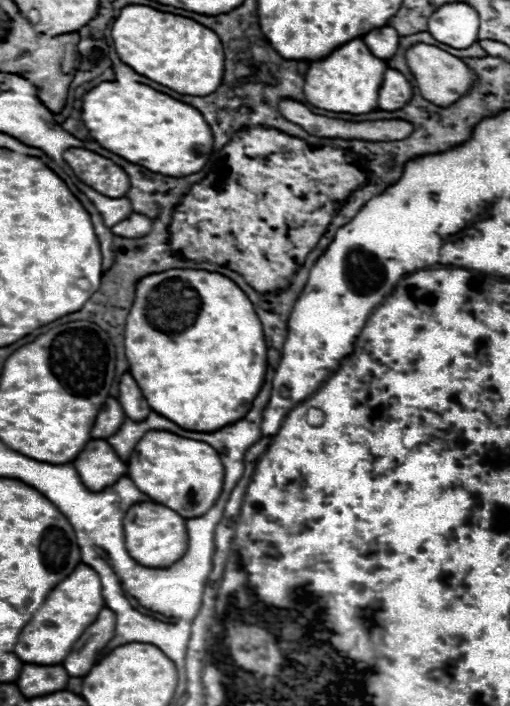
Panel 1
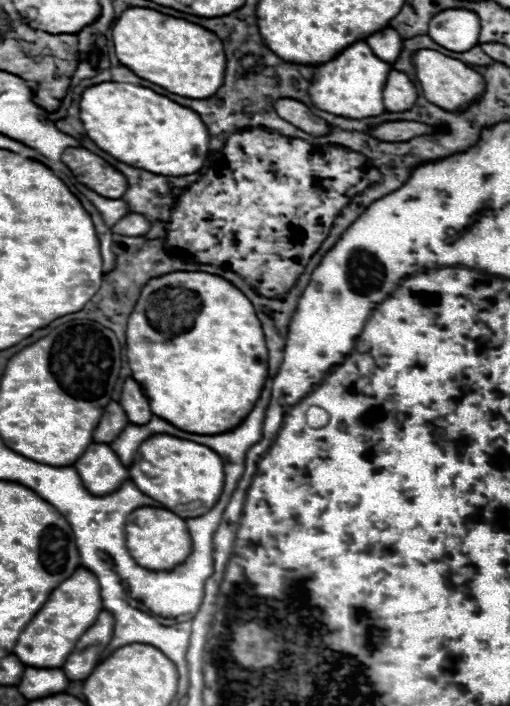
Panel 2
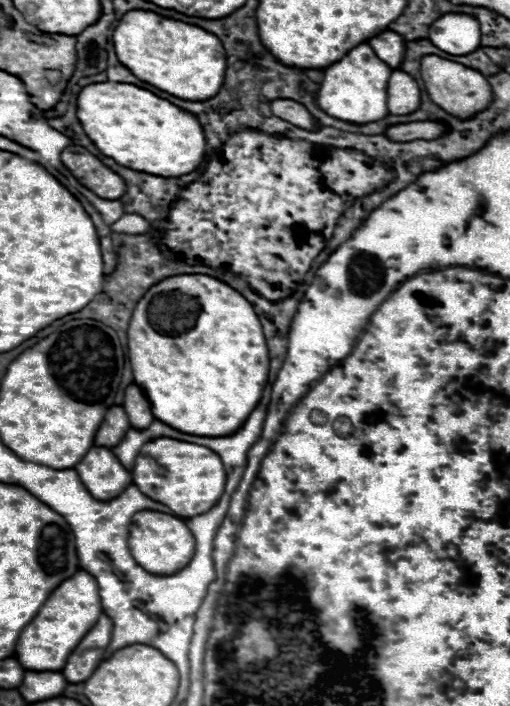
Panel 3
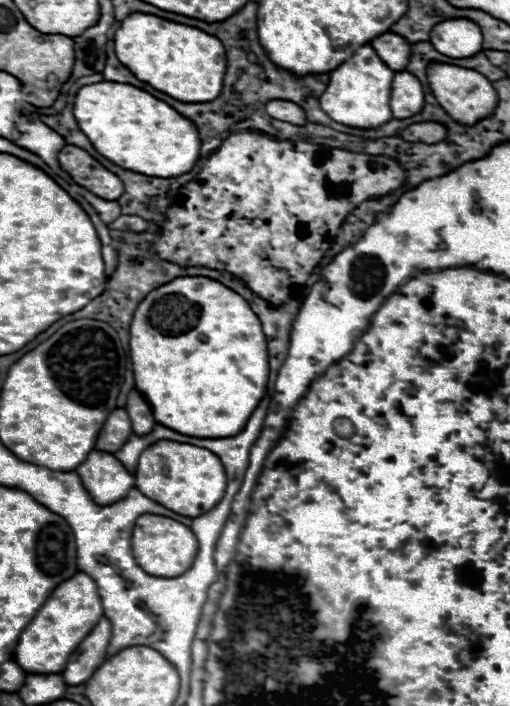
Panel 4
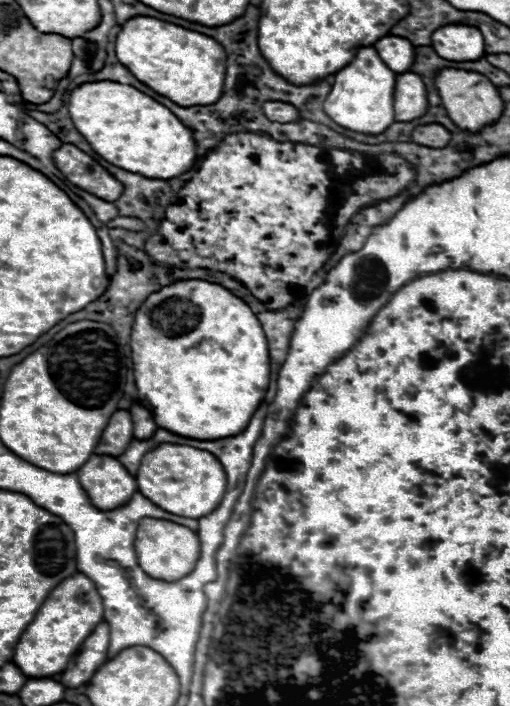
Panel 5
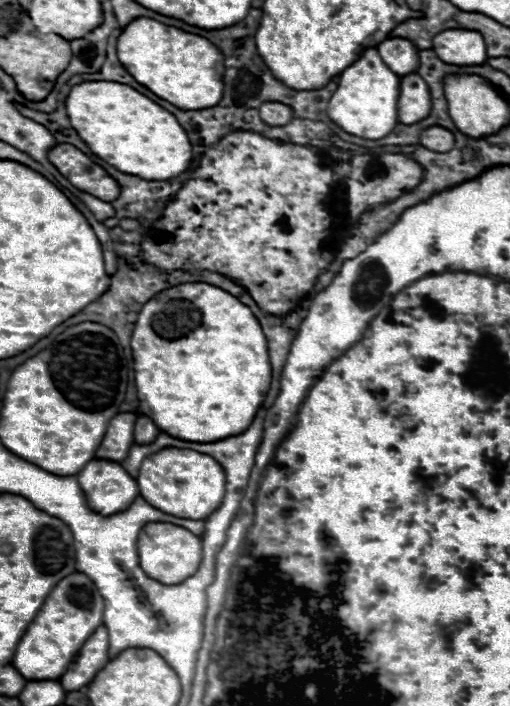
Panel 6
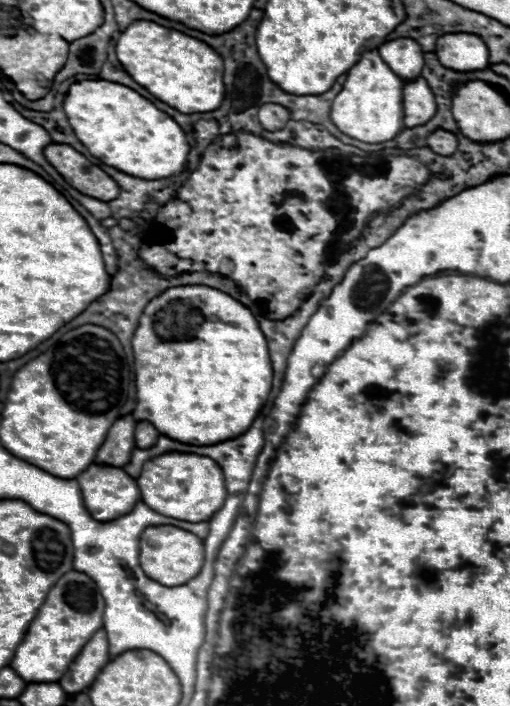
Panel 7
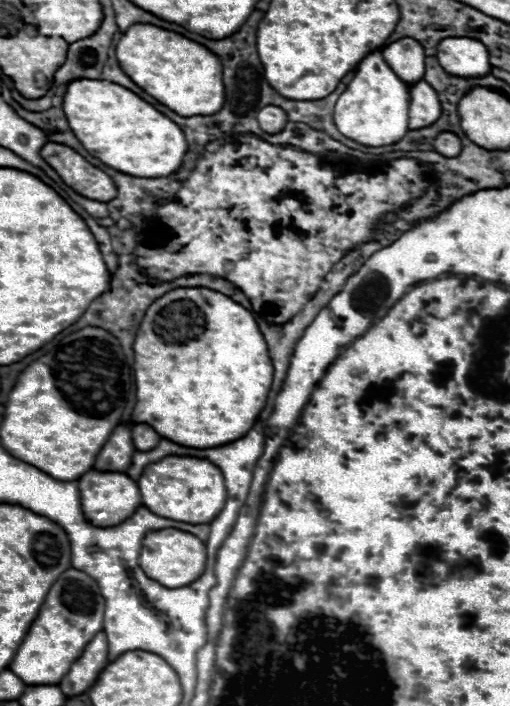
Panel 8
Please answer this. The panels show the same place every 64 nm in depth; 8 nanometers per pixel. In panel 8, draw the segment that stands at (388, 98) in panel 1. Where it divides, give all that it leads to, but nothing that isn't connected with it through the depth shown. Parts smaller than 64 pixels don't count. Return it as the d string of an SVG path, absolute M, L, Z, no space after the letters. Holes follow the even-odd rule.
M420 80L408 86L408 94L410 94L410 106L408 106L410 130L430 126L440 116L440 100L436 90L432 90L428 82Z

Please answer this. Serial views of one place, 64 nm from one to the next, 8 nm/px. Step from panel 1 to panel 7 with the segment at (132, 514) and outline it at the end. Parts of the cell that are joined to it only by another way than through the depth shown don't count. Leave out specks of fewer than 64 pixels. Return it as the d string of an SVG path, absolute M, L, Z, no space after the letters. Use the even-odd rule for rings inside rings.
M150 526L140 536L140 566L142 570L164 586L182 586L192 580L200 568L204 558L204 546L198 536L188 530L176 526Z

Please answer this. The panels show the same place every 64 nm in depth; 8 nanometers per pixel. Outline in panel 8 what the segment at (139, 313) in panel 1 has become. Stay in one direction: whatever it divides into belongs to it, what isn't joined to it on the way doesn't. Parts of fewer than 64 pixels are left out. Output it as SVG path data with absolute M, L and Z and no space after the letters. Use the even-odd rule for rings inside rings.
M174 288L170 292L166 292L164 296L160 296L158 300L152 302L152 306L148 306L140 328L136 332L134 338L134 378L136 378L136 408L132 412L132 422L146 422L150 424L162 438L168 438L172 442L180 442L180 446L192 446L192 448L212 448L212 446L222 446L228 442L234 442L242 436L248 434L248 430L254 426L258 414L262 412L270 386L272 386L272 360L268 356L268 346L266 340L254 320L254 316L250 314L250 310L246 310L244 306L240 306L238 302L234 302L232 298L228 298L222 292L216 290L208 290L208 288Z

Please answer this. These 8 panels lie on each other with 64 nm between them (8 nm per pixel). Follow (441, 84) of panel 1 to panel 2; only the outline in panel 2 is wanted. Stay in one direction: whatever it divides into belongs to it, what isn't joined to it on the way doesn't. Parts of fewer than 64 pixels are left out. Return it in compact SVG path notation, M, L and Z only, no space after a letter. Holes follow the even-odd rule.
M430 48L416 50L412 54L412 64L416 68L416 78L422 86L424 98L428 98L428 102L432 102L436 106L444 106L448 110L464 110L464 106L468 106L468 102L478 100L480 94L484 92L484 78L480 78L480 74L476 74L476 70L472 70L464 62L450 58L438 50L430 50Z

